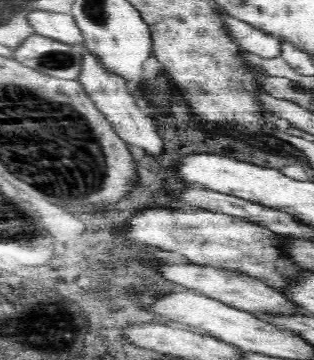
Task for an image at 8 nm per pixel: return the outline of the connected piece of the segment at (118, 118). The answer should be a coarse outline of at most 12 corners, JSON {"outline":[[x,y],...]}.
{"outline":[[85,46],[78,82],[128,144],[165,152],[127,81]]}

